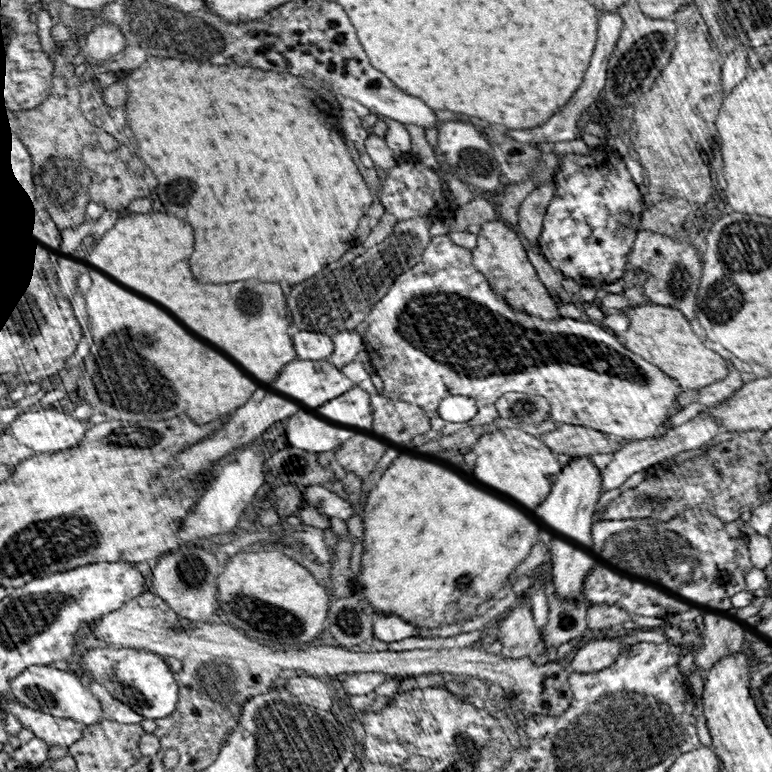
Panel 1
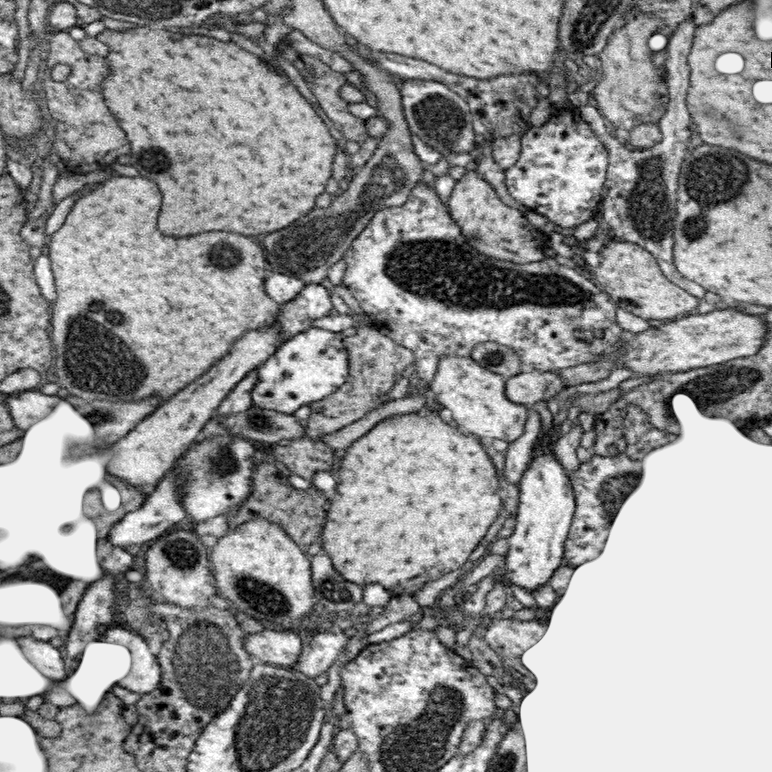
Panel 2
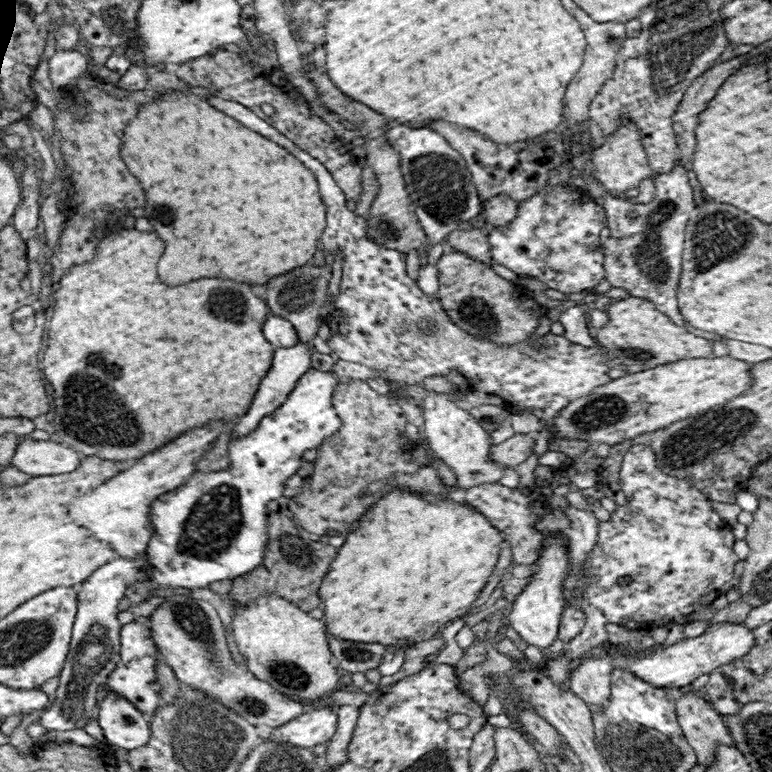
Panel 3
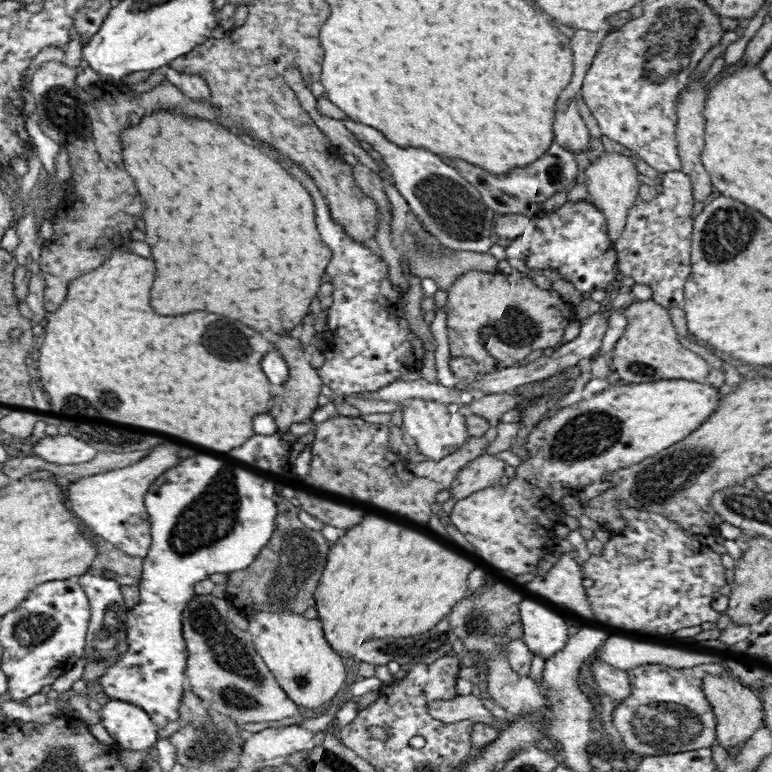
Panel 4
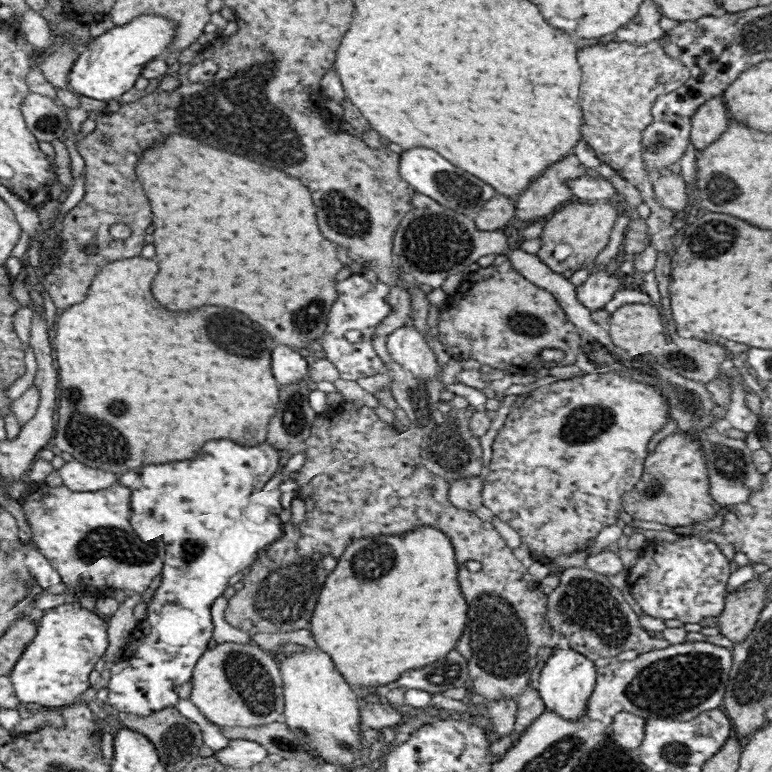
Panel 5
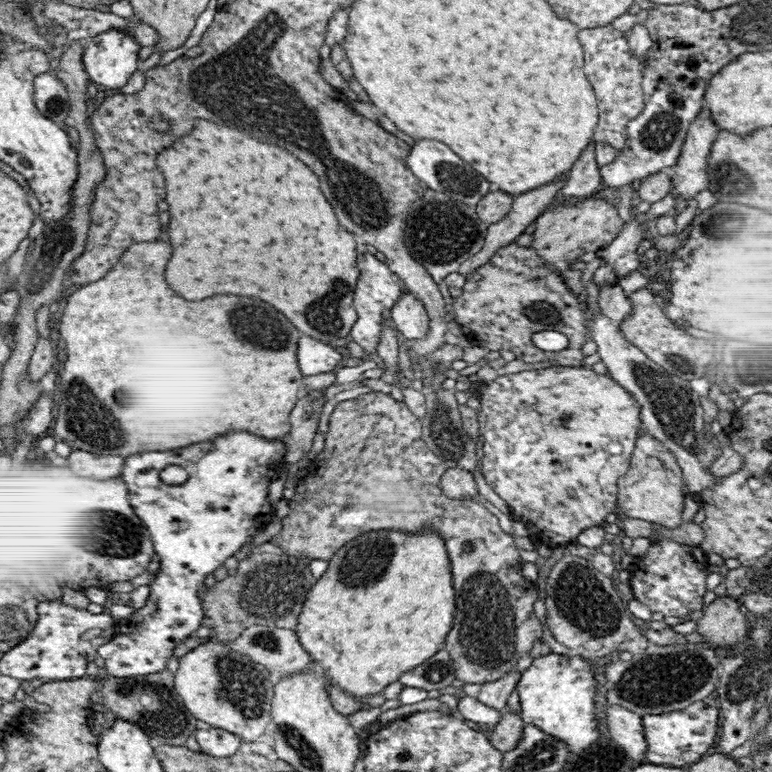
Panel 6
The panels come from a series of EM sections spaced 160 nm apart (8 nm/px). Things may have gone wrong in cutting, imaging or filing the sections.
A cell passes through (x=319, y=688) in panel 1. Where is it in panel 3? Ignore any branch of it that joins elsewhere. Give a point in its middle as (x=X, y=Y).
(x=186, y=632)

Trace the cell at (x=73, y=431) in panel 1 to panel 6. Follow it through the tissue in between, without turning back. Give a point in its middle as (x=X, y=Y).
(x=84, y=465)

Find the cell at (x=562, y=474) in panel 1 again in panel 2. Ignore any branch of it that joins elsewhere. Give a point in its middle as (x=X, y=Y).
(x=534, y=548)

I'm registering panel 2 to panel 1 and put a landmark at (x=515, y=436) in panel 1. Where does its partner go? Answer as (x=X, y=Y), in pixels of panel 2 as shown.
(x=493, y=380)

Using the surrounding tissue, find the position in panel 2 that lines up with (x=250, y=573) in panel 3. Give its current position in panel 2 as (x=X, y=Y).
(x=248, y=518)

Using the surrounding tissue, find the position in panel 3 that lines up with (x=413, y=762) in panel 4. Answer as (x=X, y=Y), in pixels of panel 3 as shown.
(x=417, y=768)

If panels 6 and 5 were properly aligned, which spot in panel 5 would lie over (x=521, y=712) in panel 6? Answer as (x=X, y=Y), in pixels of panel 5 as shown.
(x=536, y=717)

